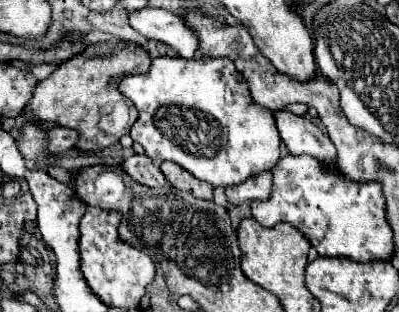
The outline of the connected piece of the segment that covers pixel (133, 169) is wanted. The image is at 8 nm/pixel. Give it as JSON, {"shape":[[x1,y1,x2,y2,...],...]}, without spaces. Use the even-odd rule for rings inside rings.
{"shape":[[131,156,127,160,123,160,123,166,121,166,137,184,143,184,143,186,149,186,149,188,163,188,167,186,167,180,161,172,161,168,149,160,147,156]]}

